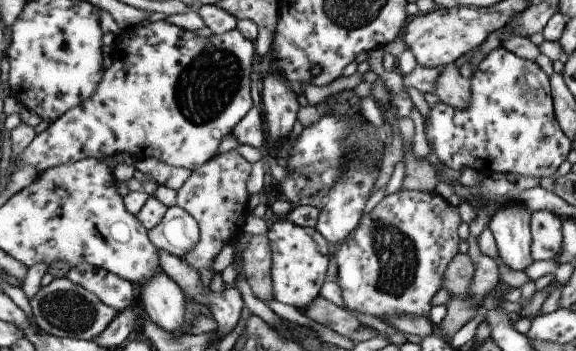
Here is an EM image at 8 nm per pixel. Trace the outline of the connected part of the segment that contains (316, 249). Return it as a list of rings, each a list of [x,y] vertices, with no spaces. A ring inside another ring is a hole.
[[[289,220],[277,221],[266,233],[272,251],[271,279],[273,297],[281,303],[305,308],[318,297],[329,265],[329,245],[327,239],[315,228],[301,227]]]

